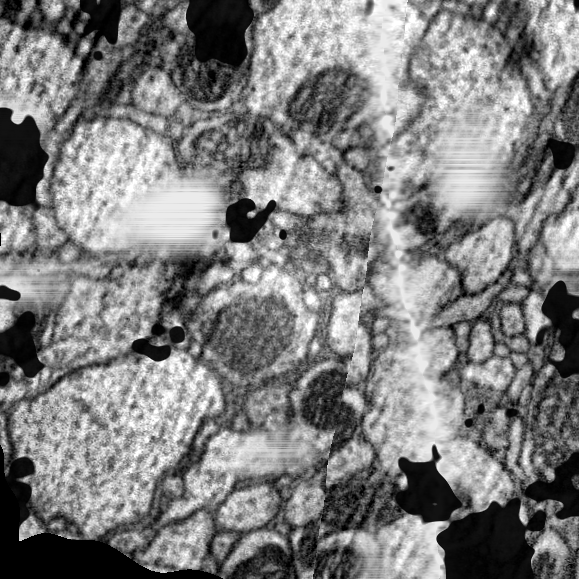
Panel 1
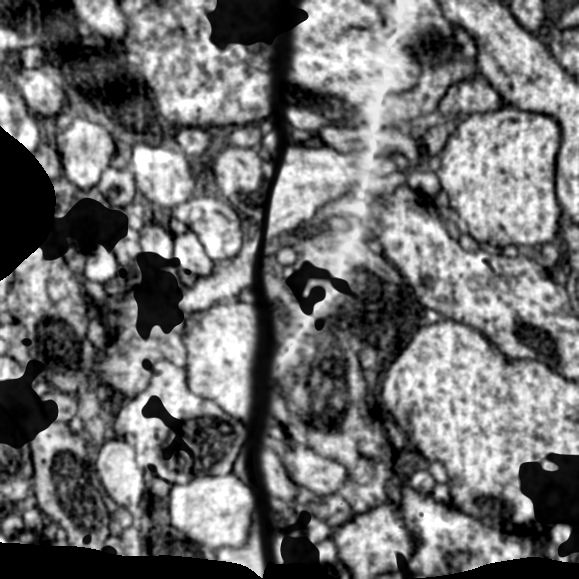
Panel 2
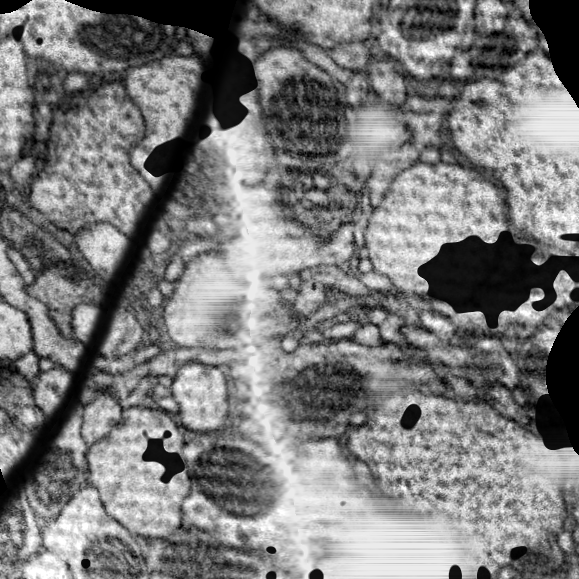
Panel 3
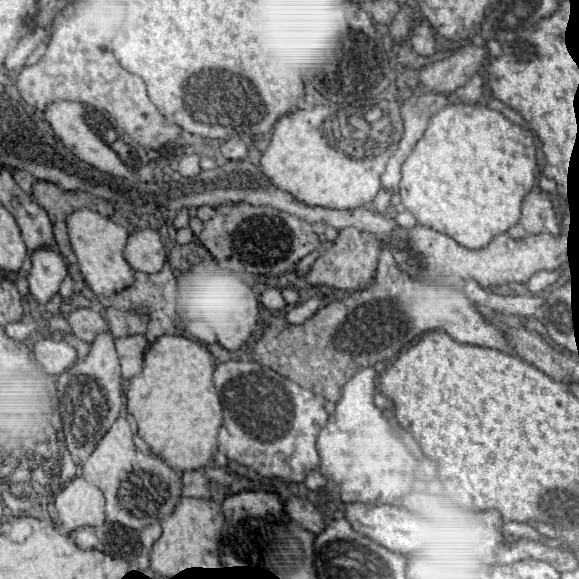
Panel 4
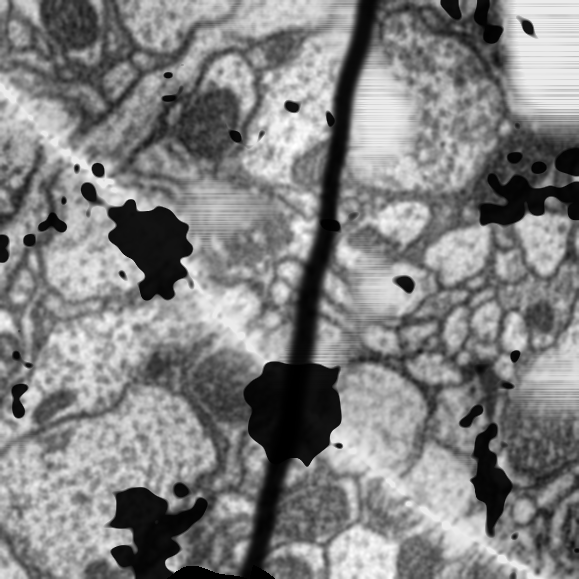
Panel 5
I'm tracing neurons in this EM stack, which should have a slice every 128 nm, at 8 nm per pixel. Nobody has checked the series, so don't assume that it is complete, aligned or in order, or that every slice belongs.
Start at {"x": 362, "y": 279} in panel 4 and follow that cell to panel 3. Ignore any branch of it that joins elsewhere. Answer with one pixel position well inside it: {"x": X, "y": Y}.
{"x": 312, "y": 295}

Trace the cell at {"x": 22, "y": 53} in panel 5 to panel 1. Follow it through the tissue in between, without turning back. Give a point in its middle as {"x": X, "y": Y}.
{"x": 63, "y": 27}

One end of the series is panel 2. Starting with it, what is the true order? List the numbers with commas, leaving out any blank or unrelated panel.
2, 5, 1, 3, 4

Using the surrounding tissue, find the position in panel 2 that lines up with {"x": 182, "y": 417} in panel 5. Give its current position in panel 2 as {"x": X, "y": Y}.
{"x": 426, "y": 354}

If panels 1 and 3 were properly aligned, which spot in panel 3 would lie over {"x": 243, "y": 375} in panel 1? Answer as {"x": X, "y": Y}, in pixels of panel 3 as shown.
{"x": 316, "y": 435}

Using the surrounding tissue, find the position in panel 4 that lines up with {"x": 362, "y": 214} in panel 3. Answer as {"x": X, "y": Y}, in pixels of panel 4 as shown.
{"x": 391, "y": 158}

